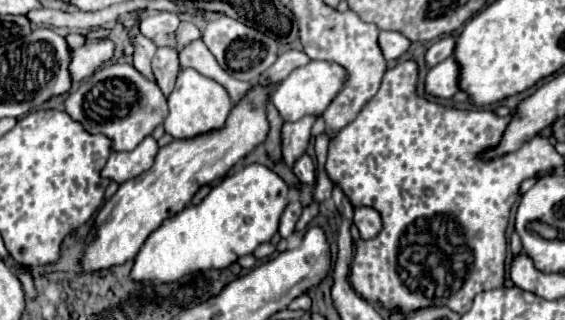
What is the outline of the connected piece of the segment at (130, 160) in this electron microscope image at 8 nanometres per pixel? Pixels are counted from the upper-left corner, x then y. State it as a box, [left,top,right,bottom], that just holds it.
[102,136,158,184]

